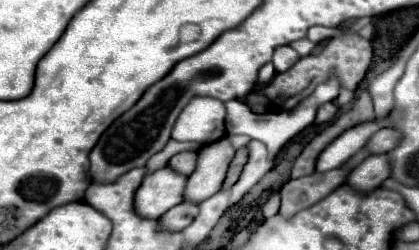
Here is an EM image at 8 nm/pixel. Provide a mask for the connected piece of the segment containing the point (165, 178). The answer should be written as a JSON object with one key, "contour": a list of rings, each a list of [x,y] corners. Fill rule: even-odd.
{"contour":[[[160,168],[148,174],[136,190],[134,210],[144,218],[160,218],[166,210],[182,202],[184,184],[186,176],[170,168]]]}

